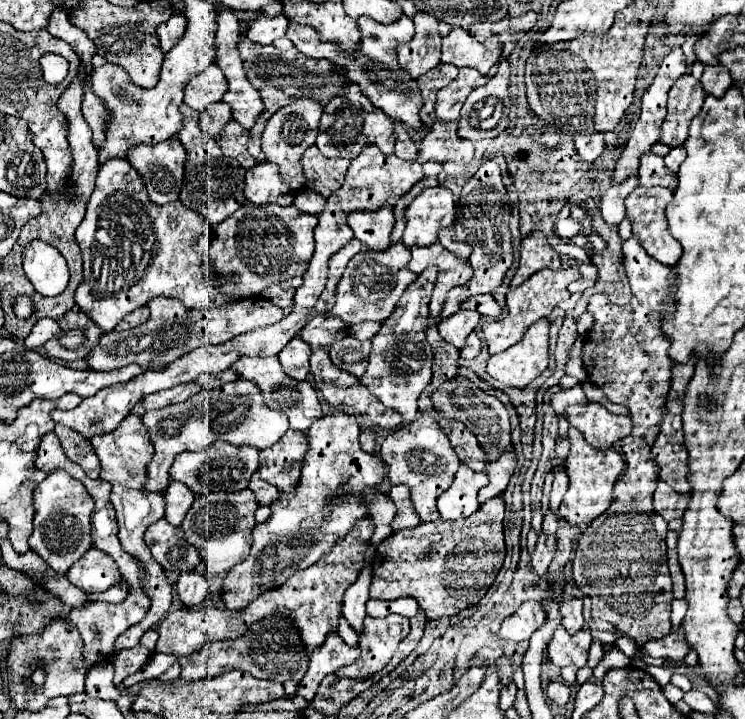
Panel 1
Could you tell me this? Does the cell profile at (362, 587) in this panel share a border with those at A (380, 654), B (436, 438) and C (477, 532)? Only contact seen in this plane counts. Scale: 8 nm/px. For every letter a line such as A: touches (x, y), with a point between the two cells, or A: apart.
A: touches (362, 624)
B: apart
C: touches (371, 579)

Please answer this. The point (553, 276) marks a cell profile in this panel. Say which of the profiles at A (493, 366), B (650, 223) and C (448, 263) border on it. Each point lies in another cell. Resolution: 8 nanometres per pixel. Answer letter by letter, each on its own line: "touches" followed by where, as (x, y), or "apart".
A: touches (520, 338)
B: apart
C: apart

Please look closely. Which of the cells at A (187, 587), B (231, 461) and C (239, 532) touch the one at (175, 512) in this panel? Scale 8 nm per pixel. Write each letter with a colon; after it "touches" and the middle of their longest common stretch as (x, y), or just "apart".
A: apart
B: touches (185, 485)
C: touches (187, 511)

